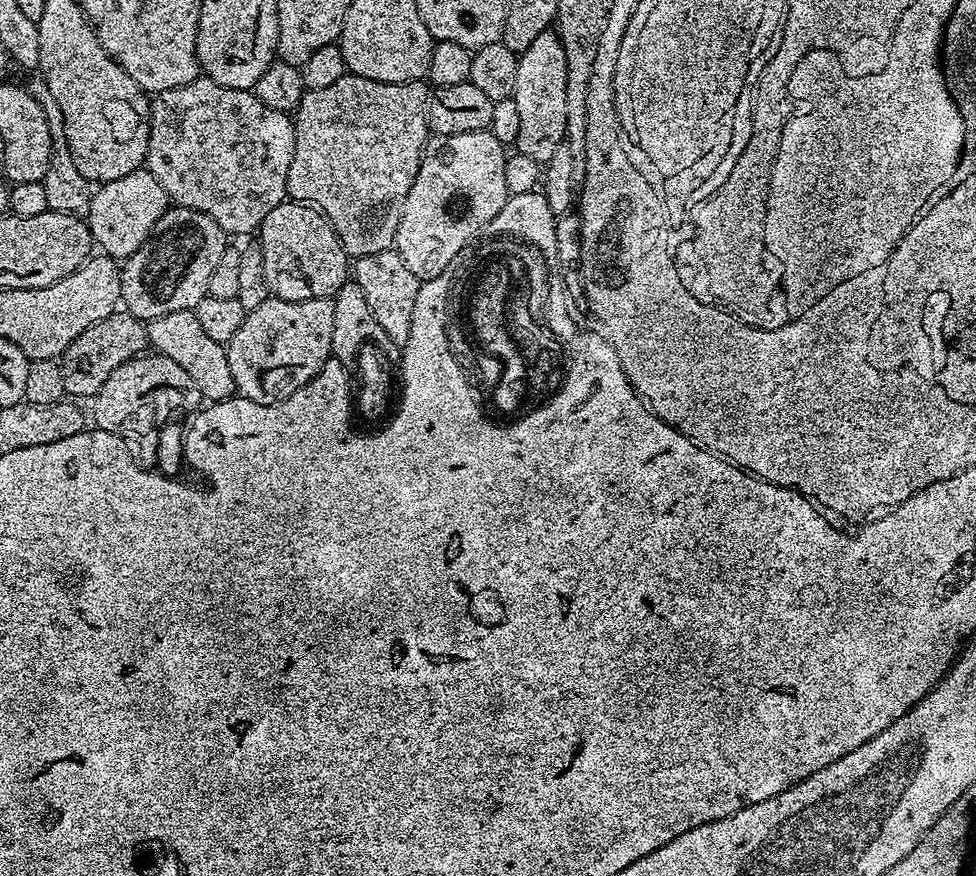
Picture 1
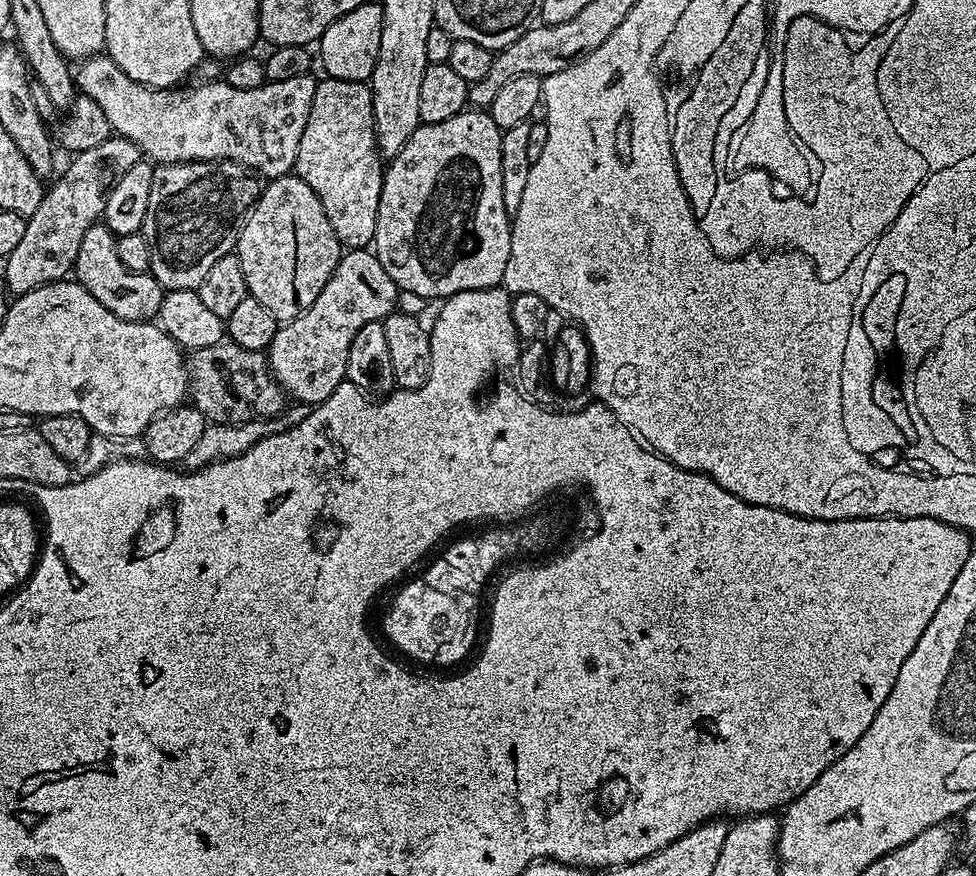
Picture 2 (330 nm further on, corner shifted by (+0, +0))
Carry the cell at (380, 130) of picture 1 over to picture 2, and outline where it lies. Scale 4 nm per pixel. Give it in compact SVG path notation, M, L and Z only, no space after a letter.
M324 78L317 83L314 90L314 102L310 106L310 118L306 118L306 130L302 130L302 142L298 142L298 158L296 159L296 166L294 169L295 175L302 178L302 182L306 182L306 186L310 186L310 190L314 190L314 194L318 194L318 202L322 202L322 210L326 210L326 218L330 218L330 226L334 226L334 234L338 238L338 242L345 249L351 250L354 248L368 248L376 239L376 223L378 222L378 202L382 194L382 182L384 181L384 169L386 167L385 161L380 155L380 149L376 146L376 131L374 130L374 110L372 109L372 90L367 83L359 80L333 80L331 78Z

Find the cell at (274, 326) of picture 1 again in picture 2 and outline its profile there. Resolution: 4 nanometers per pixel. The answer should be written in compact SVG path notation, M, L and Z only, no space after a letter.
M354 248L345 251L340 257L334 274L322 286L322 294L314 298L311 306L293 320L281 323L274 334L274 342L266 350L268 366L272 369L272 377L280 384L293 401L311 406L322 403L346 378L346 354L350 354L350 342L354 342L354 334L366 326L366 322L375 320L383 322L391 312L397 311L396 283L386 274L382 262L378 262L375 254L368 248Z

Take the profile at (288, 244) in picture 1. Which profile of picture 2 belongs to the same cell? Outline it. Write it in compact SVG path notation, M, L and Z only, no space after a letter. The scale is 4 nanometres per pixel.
M289 174L269 179L263 185L259 200L256 201L252 211L248 213L240 229L240 236L236 239L234 255L242 262L242 274L246 274L249 296L258 298L258 302L262 302L262 306L266 306L266 310L270 310L270 314L274 314L277 321L287 322L293 320L298 314L302 314L311 306L314 298L318 298L318 294L322 294L322 286L326 286L330 274L334 274L334 270L338 266L342 255L342 245L334 234L334 226L330 226L330 218L326 218L326 210L322 210L322 202L318 202L318 194L314 194L314 190L310 190L310 186L306 186L306 182L302 182L300 176Z

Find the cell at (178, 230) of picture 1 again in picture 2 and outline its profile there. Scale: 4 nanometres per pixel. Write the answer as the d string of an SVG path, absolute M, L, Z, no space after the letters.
M195 160L181 164L153 167L154 182L150 182L150 202L146 206L143 234L150 246L150 271L167 291L183 288L199 289L202 278L218 262L235 249L240 229L252 211L262 191L257 173L235 164L232 160Z

